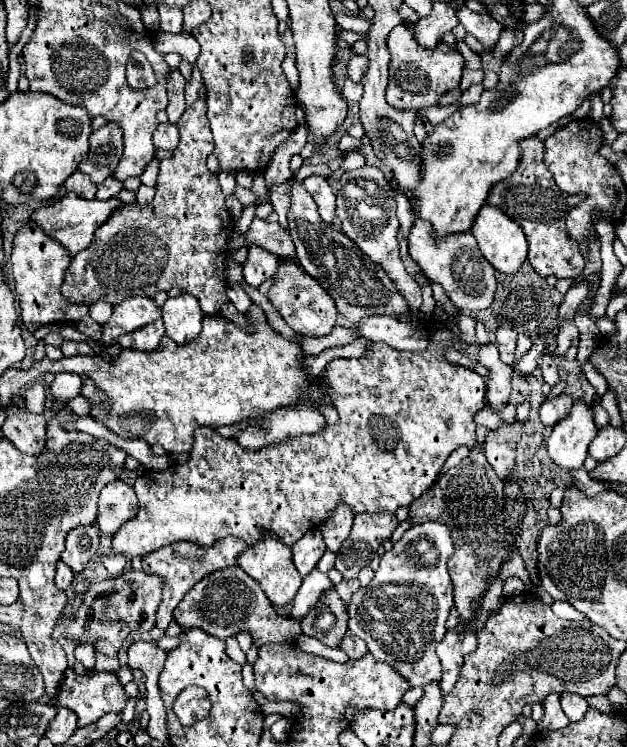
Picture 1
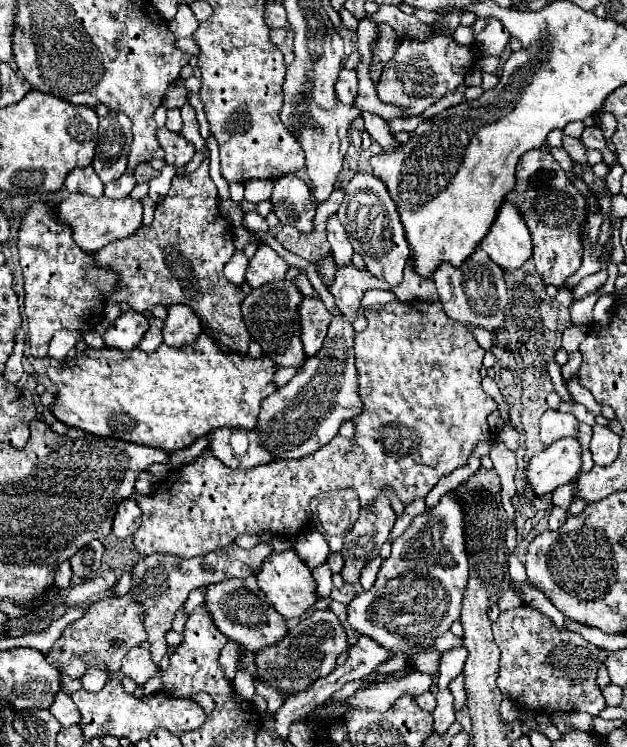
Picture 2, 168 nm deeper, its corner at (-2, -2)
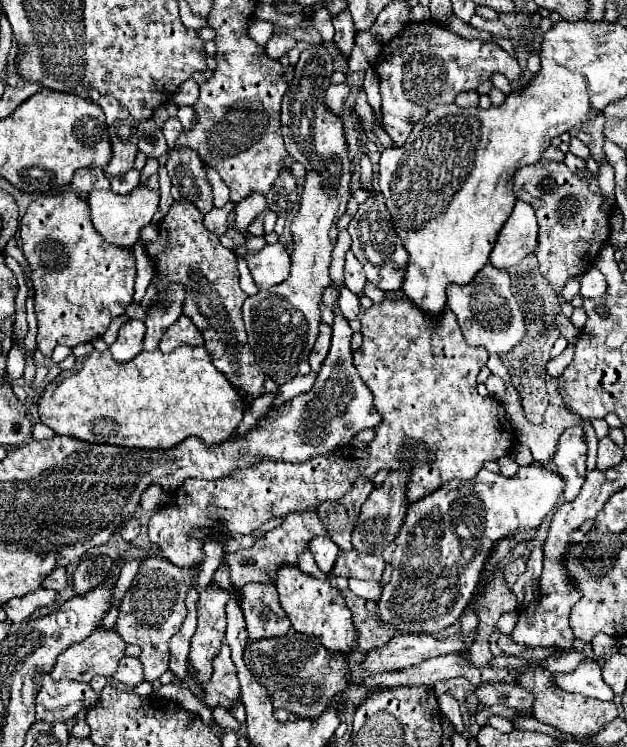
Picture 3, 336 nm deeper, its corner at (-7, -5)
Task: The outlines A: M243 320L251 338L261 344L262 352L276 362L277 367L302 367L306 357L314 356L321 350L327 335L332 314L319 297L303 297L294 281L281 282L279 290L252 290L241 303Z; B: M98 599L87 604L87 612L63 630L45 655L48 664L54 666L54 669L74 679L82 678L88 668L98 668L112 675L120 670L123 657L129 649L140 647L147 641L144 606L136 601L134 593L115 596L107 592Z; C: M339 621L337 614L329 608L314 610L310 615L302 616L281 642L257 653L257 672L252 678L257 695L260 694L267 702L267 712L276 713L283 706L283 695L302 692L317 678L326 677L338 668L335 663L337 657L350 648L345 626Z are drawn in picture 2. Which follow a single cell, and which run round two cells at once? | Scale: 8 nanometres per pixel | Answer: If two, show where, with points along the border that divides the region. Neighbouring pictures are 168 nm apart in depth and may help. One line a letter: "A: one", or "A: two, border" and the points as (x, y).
A: two, border (304, 297), (298, 303), (297, 313), (299, 316), (300, 342), (306, 356)
B: one
C: two, border (255, 676), (269, 685), (283, 694)

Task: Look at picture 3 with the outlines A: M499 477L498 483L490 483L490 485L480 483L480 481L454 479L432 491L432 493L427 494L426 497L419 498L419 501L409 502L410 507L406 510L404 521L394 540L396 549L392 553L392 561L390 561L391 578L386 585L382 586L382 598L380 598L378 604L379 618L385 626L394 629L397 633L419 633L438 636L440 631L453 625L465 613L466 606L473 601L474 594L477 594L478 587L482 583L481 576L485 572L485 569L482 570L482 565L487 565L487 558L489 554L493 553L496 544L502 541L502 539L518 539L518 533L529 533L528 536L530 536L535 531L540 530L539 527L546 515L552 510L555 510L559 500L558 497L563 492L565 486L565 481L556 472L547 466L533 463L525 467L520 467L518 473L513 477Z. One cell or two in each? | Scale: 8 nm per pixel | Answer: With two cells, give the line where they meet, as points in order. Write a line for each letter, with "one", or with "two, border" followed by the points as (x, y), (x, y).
A: one

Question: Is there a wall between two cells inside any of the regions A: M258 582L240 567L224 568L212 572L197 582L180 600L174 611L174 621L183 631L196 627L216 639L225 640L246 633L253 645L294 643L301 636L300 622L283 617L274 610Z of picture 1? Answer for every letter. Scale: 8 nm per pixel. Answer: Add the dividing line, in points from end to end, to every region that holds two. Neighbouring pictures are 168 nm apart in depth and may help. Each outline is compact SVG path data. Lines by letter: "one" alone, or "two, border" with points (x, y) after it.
A: one

